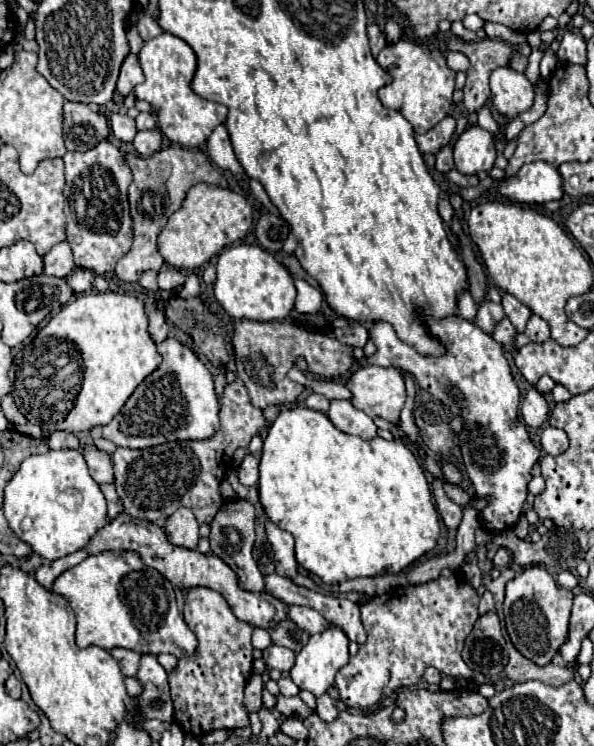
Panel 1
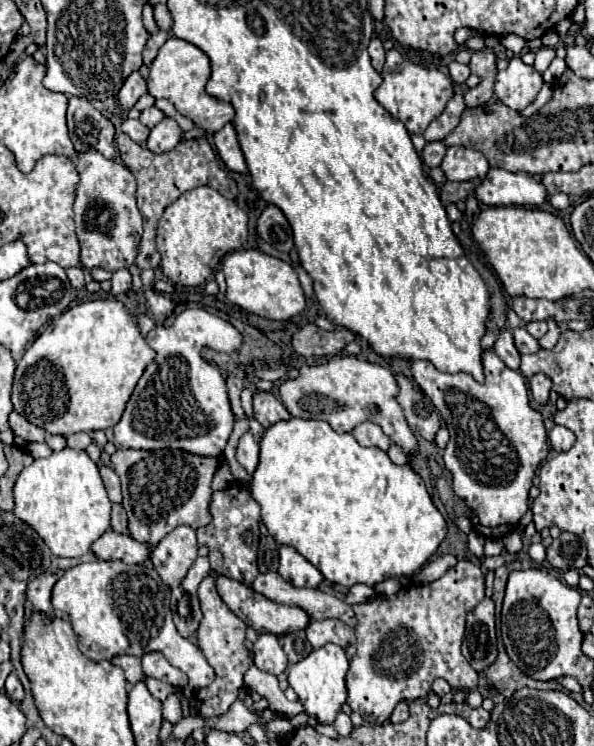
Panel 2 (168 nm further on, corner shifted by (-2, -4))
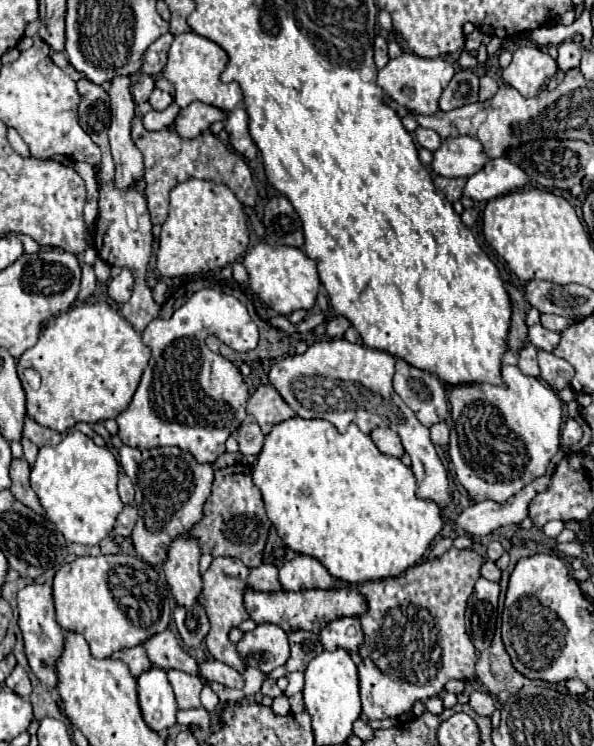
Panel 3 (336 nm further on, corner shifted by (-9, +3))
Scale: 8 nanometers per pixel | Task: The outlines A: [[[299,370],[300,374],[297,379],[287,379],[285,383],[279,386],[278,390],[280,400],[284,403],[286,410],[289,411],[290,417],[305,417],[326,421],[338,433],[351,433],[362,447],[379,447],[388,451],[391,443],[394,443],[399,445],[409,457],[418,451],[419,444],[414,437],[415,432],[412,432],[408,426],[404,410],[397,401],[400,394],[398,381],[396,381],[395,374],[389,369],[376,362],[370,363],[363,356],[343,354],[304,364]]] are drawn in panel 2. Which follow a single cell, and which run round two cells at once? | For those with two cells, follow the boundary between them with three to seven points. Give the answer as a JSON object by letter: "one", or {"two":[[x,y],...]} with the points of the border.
{"A":{"two":[[348,431],[363,420],[371,419],[381,428],[391,442]]}}

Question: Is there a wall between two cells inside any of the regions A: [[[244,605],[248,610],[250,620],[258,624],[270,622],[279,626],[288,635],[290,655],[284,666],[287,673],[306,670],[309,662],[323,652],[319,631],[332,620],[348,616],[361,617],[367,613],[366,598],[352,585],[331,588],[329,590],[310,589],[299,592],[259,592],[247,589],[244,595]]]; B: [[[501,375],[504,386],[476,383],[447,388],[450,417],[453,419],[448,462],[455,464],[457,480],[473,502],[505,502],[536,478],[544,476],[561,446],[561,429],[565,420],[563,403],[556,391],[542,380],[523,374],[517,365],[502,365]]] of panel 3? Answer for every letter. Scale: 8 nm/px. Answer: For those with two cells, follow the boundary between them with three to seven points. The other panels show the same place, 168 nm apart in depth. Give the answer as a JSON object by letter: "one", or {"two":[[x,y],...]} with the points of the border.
{"A":{"two":[[317,633],[315,631],[298,629],[288,635]]},"B":"one"}

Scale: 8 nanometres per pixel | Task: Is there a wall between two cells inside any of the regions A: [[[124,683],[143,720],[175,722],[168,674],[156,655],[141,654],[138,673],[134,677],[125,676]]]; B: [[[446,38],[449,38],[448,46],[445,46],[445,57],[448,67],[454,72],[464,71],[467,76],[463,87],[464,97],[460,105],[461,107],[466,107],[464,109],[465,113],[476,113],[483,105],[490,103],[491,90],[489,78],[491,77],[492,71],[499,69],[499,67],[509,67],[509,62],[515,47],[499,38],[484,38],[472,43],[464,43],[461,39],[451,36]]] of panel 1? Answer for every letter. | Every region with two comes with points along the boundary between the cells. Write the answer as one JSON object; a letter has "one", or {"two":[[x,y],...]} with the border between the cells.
{"A":{"two":[[136,676],[135,678],[143,687],[143,691],[132,699]]},"B":{"two":[[446,50],[460,51],[468,59],[468,66],[465,71]]}}

